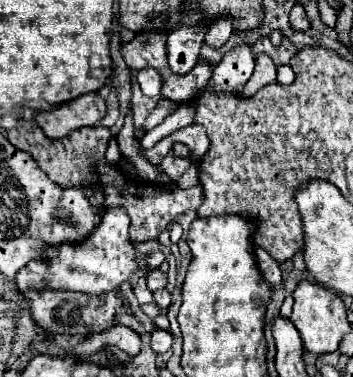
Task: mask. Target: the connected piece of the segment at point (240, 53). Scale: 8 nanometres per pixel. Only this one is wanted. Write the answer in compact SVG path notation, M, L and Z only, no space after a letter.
M249 44L235 46L215 66L207 88L213 92L243 92L245 82L253 74L253 66L253 48Z

